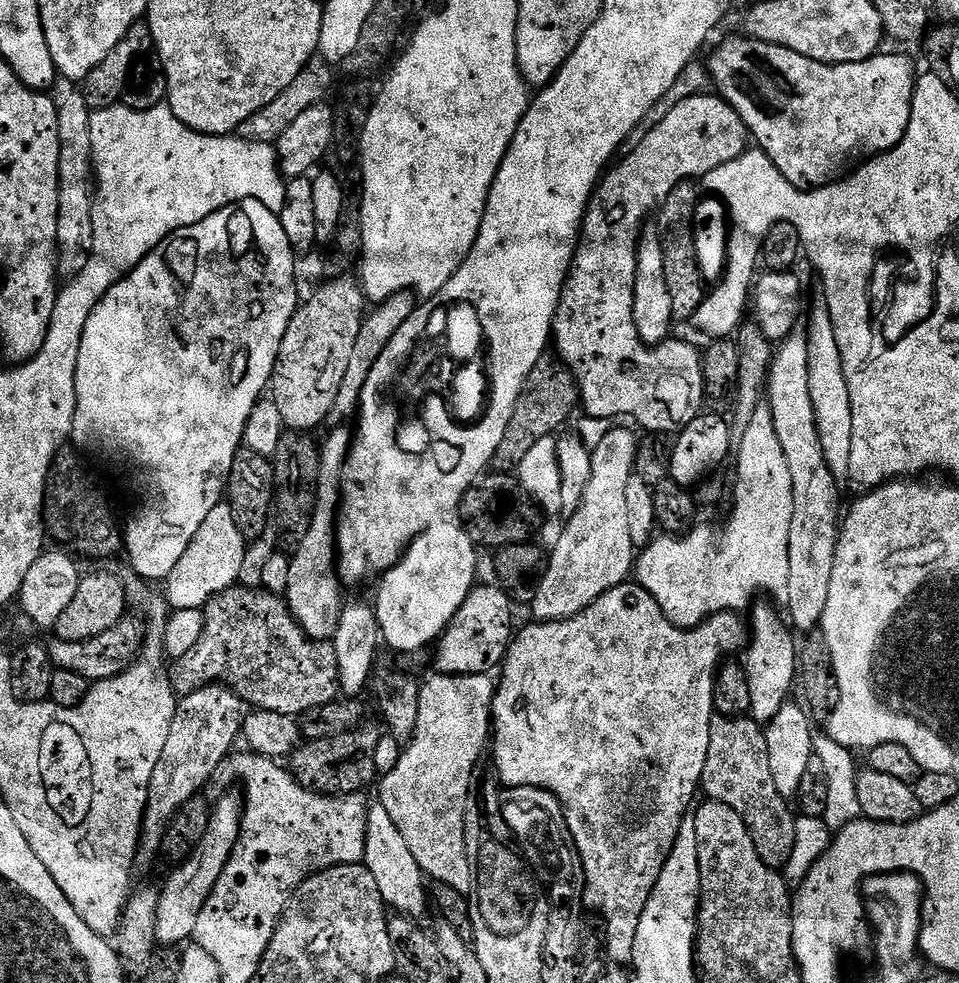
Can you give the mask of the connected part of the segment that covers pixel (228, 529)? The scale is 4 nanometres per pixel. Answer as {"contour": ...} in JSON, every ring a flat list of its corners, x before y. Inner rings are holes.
{"contour":[[221,502,214,506,206,522,202,522,202,530,194,534,194,542,190,542,186,554,182,554,182,562,178,562,178,566,174,566,168,575,166,601,169,609,203,609,220,592,233,587,239,578,245,549,246,537,238,530,231,504]]}

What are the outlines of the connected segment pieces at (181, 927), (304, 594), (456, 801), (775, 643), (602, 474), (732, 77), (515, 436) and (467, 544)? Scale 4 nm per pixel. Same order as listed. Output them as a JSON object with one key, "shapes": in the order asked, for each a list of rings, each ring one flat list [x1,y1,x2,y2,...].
{"shapes":[[[239,791,237,792,226,793,217,804,211,805,208,829,204,832,202,842,198,842,198,846,187,860,173,867,176,869,169,874,168,881,160,888,156,938,161,945,184,946,195,937,198,914,202,914,202,906,206,906,240,837,240,819,243,816,245,797]],[[336,426,319,445,320,469,316,487,316,509,310,522,310,530,300,537,290,556,290,580,286,593,288,608,300,624,300,628,310,640,331,641,338,630,340,621,340,588,342,581,338,575,338,557,336,554,336,521,341,504,340,480,344,463,348,461,348,452,352,449,354,432,348,426]],[[432,674,432,677,427,681,426,679,420,686,420,697,418,698,418,726,416,727,416,735,401,751,398,758,398,766,394,770,383,773,382,779,379,781,380,796,378,796,378,803,386,810,402,834,402,838,406,841,406,846,410,848,410,854,414,854,415,860,418,862,421,872,425,877,433,879,436,884,444,884,446,886,453,886,454,890,468,894,472,890,472,867,468,861,468,852,466,850,465,842,465,808,466,798,469,794,470,778,472,772,481,763,480,755,485,755,486,745,490,740,490,729,492,726,492,699,496,696,498,684,491,675,488,674,466,674,465,676,445,676,443,674]],[[757,603,751,609,752,624,750,620,750,639,746,644,748,662,743,665,748,675,750,686,750,698,752,708,750,716,761,726,767,726,778,714,778,710,786,707,787,698,793,691,796,683,796,654,798,651,797,641,792,641,793,633,786,623,785,617,775,612,777,609,771,603]],[[616,428,591,449,590,482,586,482,582,502,567,517,568,525,552,552,550,548,544,576,530,605,537,621,569,620,599,596,629,579,634,568,634,545,628,525,626,486,636,471,637,443,638,436,634,433]],[[737,34,733,40,722,41,706,65,715,91,742,118,749,137,760,143,759,151,765,152,796,188,811,190,829,185,873,156,891,152,910,126,916,73,902,54,880,52,858,63,826,64,788,47]],[[544,355,530,370,530,378,526,378,526,386,522,386,522,394,518,398,518,406,514,406,514,418,510,418,510,426,506,426,506,434,502,434,502,442,498,442,498,450,494,454,491,467,500,472,515,473,526,454,534,444,547,436,556,436,560,427,578,408,582,397,576,387,576,379,572,373,551,355]],[[441,522,430,530,422,533,417,540,408,545,400,561,385,572,379,581,380,589,376,592,374,607,376,621,380,624,380,634,385,645,388,644,396,652,416,652,428,643,439,641,444,635,444,629,458,614,462,602,472,593,476,580,476,552,477,545,473,544,467,531,459,523,448,524]]]}

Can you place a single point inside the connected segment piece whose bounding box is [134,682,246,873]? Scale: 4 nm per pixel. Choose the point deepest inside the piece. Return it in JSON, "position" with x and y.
{"position":[207,723]}

